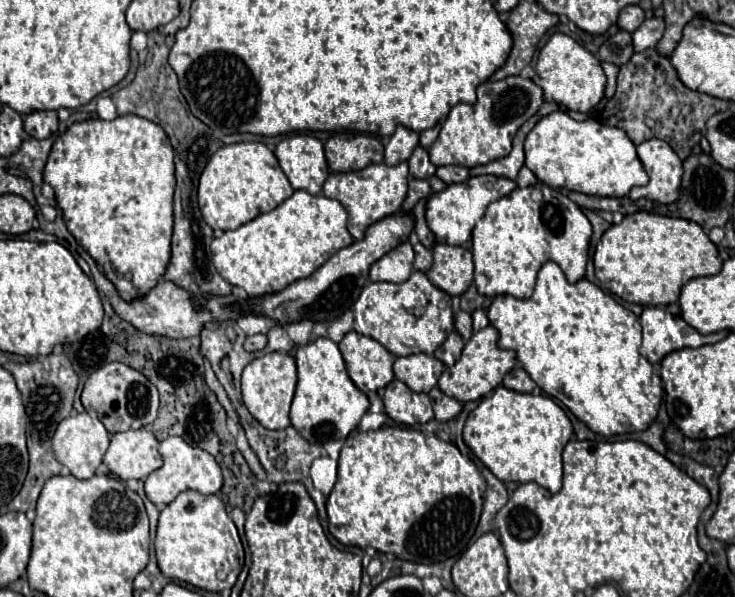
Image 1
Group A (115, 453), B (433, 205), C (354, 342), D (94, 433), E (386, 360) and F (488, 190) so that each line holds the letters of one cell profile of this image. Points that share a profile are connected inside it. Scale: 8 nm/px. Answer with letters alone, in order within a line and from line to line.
A
B F
C E
D

